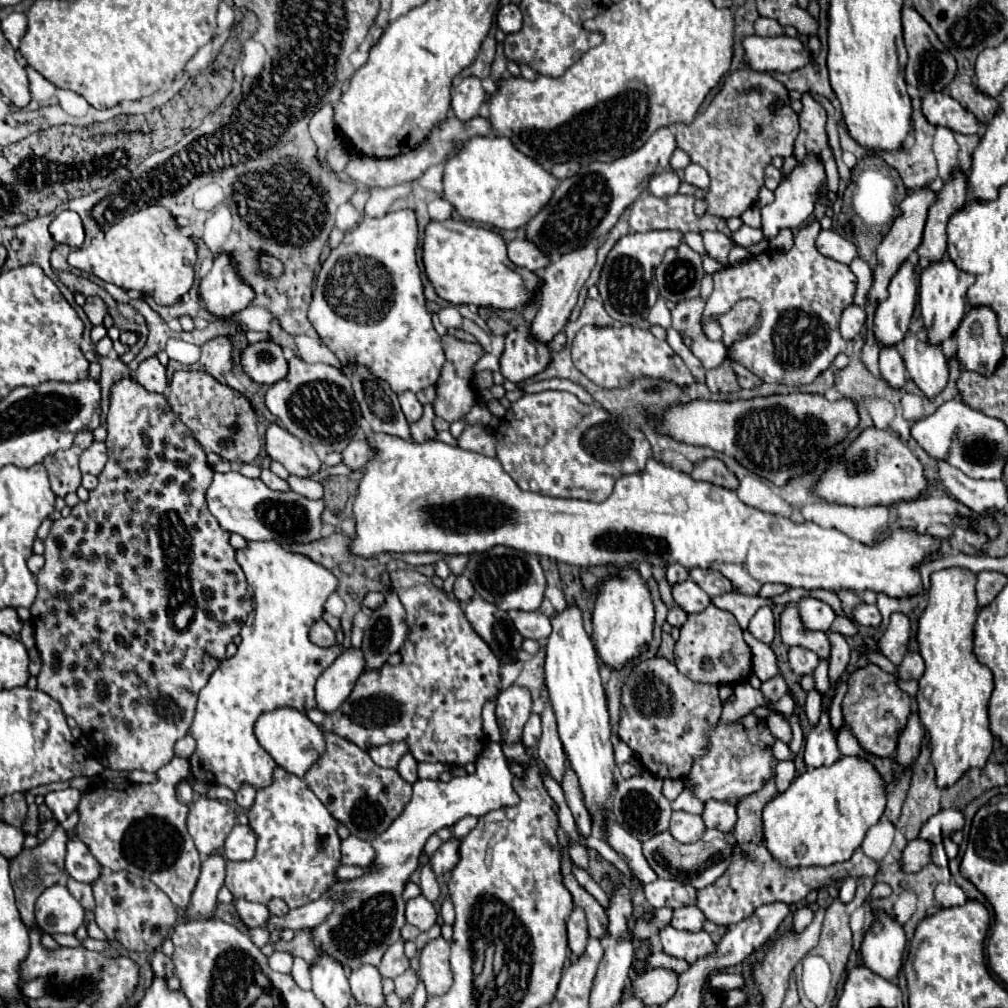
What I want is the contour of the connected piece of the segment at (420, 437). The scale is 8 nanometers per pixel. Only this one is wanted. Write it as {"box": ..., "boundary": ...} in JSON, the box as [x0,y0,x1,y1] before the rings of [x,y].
{"box":[409,405,435,441],"boundary":[[[425,405],[423,407],[423,417],[415,423],[409,423],[409,431],[411,431],[411,439],[413,441],[429,441],[435,439],[435,429],[433,429],[433,407]]]}

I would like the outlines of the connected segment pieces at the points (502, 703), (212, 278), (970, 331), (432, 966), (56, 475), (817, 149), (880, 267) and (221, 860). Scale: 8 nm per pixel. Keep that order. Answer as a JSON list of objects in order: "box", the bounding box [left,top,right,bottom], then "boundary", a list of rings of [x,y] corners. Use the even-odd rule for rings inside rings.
[{"box":[497,685,531,743],"boundary":[[[511,685],[497,695],[497,723],[501,737],[509,743],[521,741],[523,725],[531,715],[531,693],[525,687]]]},{"box":[199,253,255,317],"boundary":[[[229,253],[215,257],[211,271],[201,279],[199,295],[207,311],[217,317],[239,313],[255,299],[253,287],[241,279]]]},{"box":[955,307,1003,375],"boundary":[[[971,307],[961,325],[955,331],[959,347],[957,347],[957,359],[969,369],[969,371],[977,371],[981,375],[991,375],[999,361],[1003,359],[1003,337],[999,333],[999,325],[997,325],[997,315],[991,307]]]},{"box":[421,937,453,995],"boundary":[[[443,937],[425,945],[421,953],[421,981],[427,989],[427,995],[443,995],[453,985],[453,973],[449,965],[449,941]]]},{"box":[43,431,93,497],"boundary":[[[79,431],[75,435],[75,441],[69,449],[59,451],[55,455],[49,455],[43,459],[43,465],[49,471],[51,487],[55,495],[65,497],[67,493],[77,491],[81,485],[81,471],[79,471],[79,455],[93,443],[91,431]]]},{"box":[793,93,827,163],"boundary":[[[805,93],[801,97],[801,103],[803,103],[803,111],[799,113],[801,131],[797,135],[795,153],[793,153],[797,163],[801,163],[809,155],[819,157],[821,151],[827,147],[827,133],[825,133],[827,113],[825,113],[825,109],[809,93]]]},{"box":[867,189,937,303],"boundary":[[[921,189],[921,193],[911,193],[911,197],[907,195],[901,201],[901,217],[897,217],[889,229],[889,233],[883,237],[883,241],[877,247],[877,267],[873,271],[873,283],[871,289],[867,293],[867,301],[871,303],[879,303],[883,299],[887,299],[887,285],[891,281],[891,277],[897,273],[897,269],[901,267],[901,263],[921,245],[921,237],[923,237],[923,227],[925,227],[925,219],[927,219],[927,211],[929,205],[937,199],[937,195],[929,189]]]},{"box":[187,855,225,919],"boundary":[[[209,855],[203,861],[201,875],[197,887],[193,891],[191,907],[187,909],[187,919],[209,919],[213,917],[217,893],[223,887],[225,879],[225,857],[223,855]]]}]

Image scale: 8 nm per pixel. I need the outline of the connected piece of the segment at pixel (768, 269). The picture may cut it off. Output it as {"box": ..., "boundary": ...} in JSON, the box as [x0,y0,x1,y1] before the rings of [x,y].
{"box":[703,221,855,387],"boundary":[[[813,221],[797,231],[795,245],[787,253],[767,251],[767,253],[751,257],[749,261],[743,261],[741,265],[729,265],[713,273],[715,289],[713,289],[713,295],[707,299],[707,305],[703,311],[705,317],[723,315],[737,301],[747,297],[755,299],[761,305],[761,327],[757,329],[757,333],[739,341],[733,347],[731,357],[733,361],[745,365],[749,371],[757,373],[757,377],[761,377],[765,383],[785,383],[785,385],[797,385],[797,387],[807,385],[815,381],[819,373],[829,369],[831,361],[845,351],[845,339],[839,333],[839,319],[843,309],[853,305],[855,275],[849,269],[849,265],[843,265],[817,251],[815,239],[819,231],[821,231],[819,221]]]}

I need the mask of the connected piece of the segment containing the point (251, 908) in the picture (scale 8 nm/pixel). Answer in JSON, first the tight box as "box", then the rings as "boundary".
{"box":[235,901,271,929],"boundary":[[[235,901],[235,907],[237,907],[237,913],[239,917],[243,919],[243,923],[249,927],[249,929],[265,929],[271,913],[265,905],[257,905],[257,903],[251,903],[251,901]]]}

